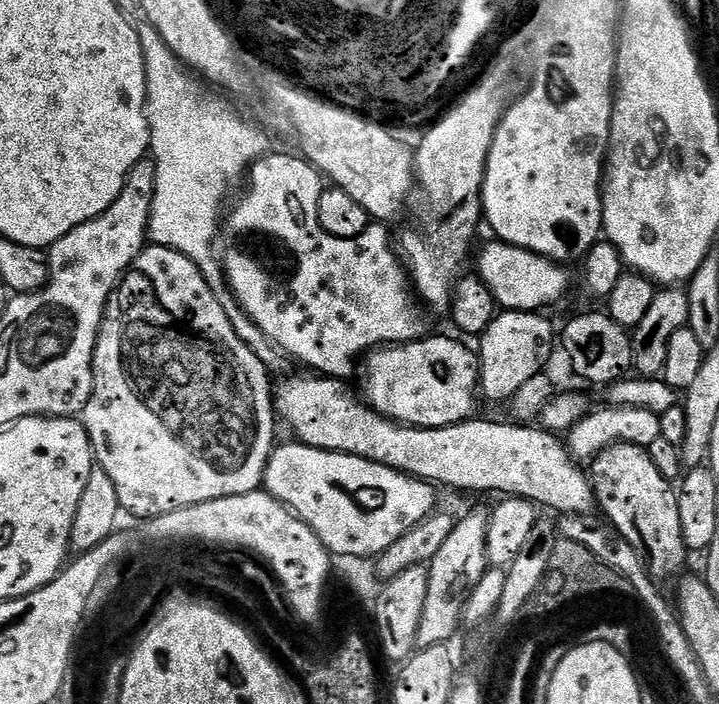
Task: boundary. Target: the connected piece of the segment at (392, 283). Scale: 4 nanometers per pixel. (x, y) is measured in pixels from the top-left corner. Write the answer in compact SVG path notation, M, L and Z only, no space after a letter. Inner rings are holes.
M272 155L261 156L252 165L246 180L248 189L233 208L231 205L223 221L224 279L236 293L240 307L281 353L289 352L313 373L351 381L355 372L357 375L358 361L365 354L385 346L422 340L429 335L430 328L416 309L418 297L394 247L393 237L391 240L384 229L387 227L380 222L369 223L358 238L349 240L326 234L322 222L318 222L321 173L299 155Z

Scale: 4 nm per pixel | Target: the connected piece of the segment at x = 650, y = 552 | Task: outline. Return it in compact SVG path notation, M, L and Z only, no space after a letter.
M612 444L608 448L603 448L597 456L593 456L590 461L590 479L592 481L592 495L598 508L604 511L603 519L634 546L646 561L646 571L653 580L663 582L663 580L677 579L676 572L685 571L684 563L690 557L690 550L682 538L682 521L678 514L678 492L673 481L666 477L654 466L650 458L647 447L639 444Z

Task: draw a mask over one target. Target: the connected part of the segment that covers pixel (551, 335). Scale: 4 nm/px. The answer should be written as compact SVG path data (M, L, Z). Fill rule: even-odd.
M501 311L492 324L479 337L480 357L479 391L488 400L511 401L526 382L534 375L543 373L552 356L552 347L557 347L558 332L552 329L547 315L538 312Z

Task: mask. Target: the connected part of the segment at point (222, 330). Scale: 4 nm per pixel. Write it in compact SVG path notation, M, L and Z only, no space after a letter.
M145 247L108 299L92 359L92 393L82 413L82 423L92 443L95 463L106 474L110 474L110 482L114 482L118 490L121 509L127 515L129 512L141 522L147 522L153 516L161 516L176 508L257 491L263 485L264 471L268 468L268 459L272 457L273 447L277 443L278 413L274 407L274 380L268 377L268 372L269 365L263 364L258 354L254 354L254 350L250 350L250 346L246 346L246 342L238 338L230 318L226 318L226 310L222 310L218 298L214 298L206 278L195 262L172 248Z

